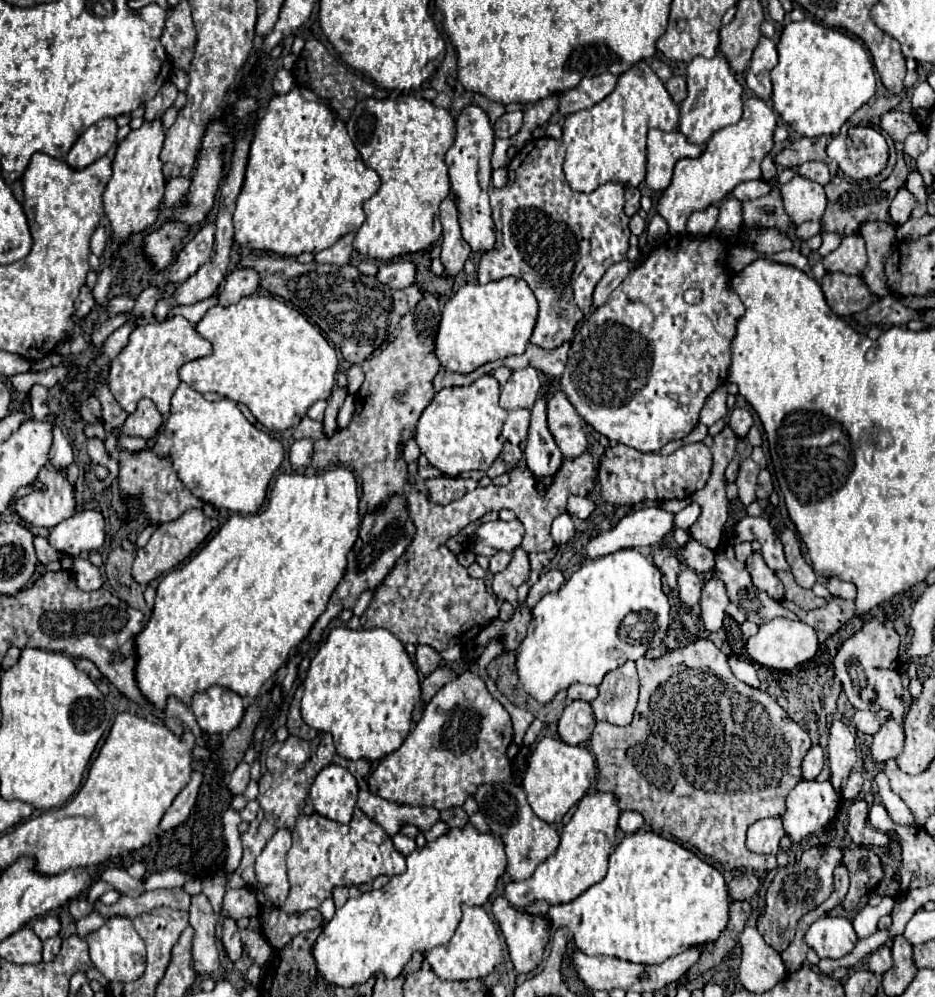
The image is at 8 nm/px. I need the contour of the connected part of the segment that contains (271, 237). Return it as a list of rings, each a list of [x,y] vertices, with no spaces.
[[[295,87],[285,95],[275,95],[269,101],[263,119],[257,123],[245,183],[233,213],[235,241],[247,249],[271,251],[287,257],[297,257],[305,251],[319,253],[345,233],[357,231],[363,225],[363,203],[377,193],[379,185],[379,175],[363,163],[343,121],[337,119],[309,87]]]

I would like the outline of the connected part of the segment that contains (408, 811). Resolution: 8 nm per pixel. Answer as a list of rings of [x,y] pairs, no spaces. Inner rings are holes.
[[[359,791],[357,807],[371,819],[375,819],[391,837],[397,835],[403,825],[415,825],[419,829],[429,829],[433,821],[439,821],[439,811],[435,807],[411,807],[387,801],[371,791]]]

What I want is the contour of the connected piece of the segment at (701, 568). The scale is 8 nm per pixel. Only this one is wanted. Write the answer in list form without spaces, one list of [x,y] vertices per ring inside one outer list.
[[[689,541],[683,549],[685,553],[685,561],[689,567],[693,567],[697,573],[707,573],[707,571],[713,571],[715,567],[715,559],[713,559],[713,551],[711,549],[705,549],[701,543],[697,541]]]

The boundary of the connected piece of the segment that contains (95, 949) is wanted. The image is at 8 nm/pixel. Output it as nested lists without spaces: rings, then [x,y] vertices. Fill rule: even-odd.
[[[109,917],[101,929],[87,935],[87,945],[93,965],[103,973],[107,981],[135,981],[145,971],[145,943],[137,935],[129,917]]]

